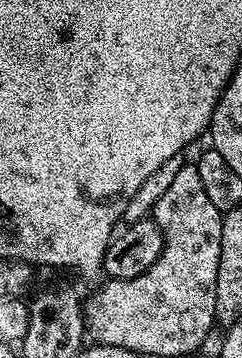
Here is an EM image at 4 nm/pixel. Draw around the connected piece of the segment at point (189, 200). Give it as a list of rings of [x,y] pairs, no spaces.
[[[186,163],[176,174],[166,193],[155,204],[152,218],[163,234],[163,250],[157,261],[136,278],[130,278],[130,289],[210,289],[216,285],[222,250],[222,213],[212,204],[200,178],[197,164]]]

